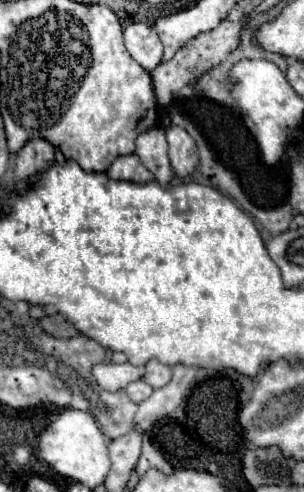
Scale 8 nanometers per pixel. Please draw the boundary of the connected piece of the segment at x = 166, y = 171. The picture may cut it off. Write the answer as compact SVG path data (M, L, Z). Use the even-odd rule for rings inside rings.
M150 128L142 132L136 138L136 156L140 156L140 162L154 174L154 178L168 186L174 178L174 170L168 160L168 142L164 128Z

